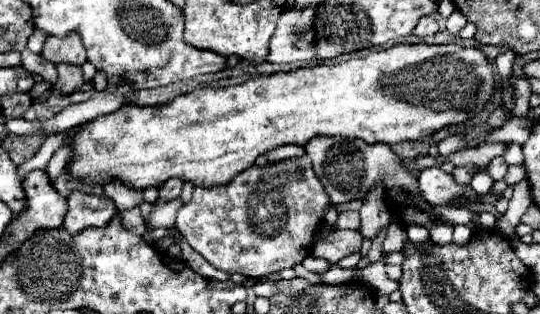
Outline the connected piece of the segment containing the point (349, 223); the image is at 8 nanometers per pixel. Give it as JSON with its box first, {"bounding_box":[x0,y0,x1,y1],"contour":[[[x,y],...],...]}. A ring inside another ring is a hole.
{"bounding_box":[337,211,361,229],"contour":[[[355,211],[339,213],[337,227],[339,227],[339,229],[359,229],[359,227],[361,227],[361,217],[359,217],[359,213],[355,213]]]}

